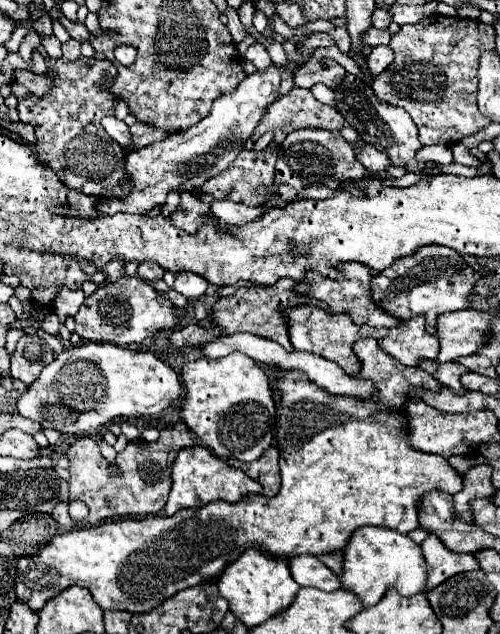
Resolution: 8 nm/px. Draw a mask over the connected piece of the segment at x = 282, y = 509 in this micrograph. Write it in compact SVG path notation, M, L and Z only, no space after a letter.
M268 369L274 375L276 387L280 391L280 403L278 403L278 433L276 433L276 443L280 449L280 475L282 475L282 487L280 493L274 497L264 497L264 495L250 495L238 503L224 503L224 501L216 501L210 505L204 505L200 509L182 509L172 517L146 517L146 519L122 519L122 521L108 521L102 523L98 527L86 527L86 529L72 529L68 533L62 533L58 537L52 537L52 541L48 543L48 547L40 549L38 553L34 553L32 557L20 557L16 561L16 597L18 601L24 601L24 605L28 605L34 613L38 613L46 601L50 601L52 597L56 597L60 591L78 585L78 587L86 587L94 601L104 609L104 611L128 611L128 613L148 613L152 611L156 605L160 605L162 601L166 601L168 597L176 595L178 591L186 589L186 587L194 587L200 581L210 581L214 577L218 577L226 565L230 565L232 561L236 561L236 555L240 555L242 551L246 551L246 547L256 547L262 549L264 553L270 553L274 557L284 557L284 559L292 559L296 555L322 555L322 553L332 553L338 549L344 549L350 535L354 533L354 529L364 527L364 525L376 525L376 527L392 527L400 533L410 533L418 527L418 499L432 489L438 491L446 491L450 495L458 493L462 489L462 477L448 465L448 461L442 455L432 455L432 453L422 453L422 451L414 451L410 447L410 439L408 439L408 431L406 431L406 421L402 417L400 411L390 411L386 407L382 407L380 403L374 401L360 401L356 397L340 397L340 395L332 395L332 393L324 393L324 389L320 389L318 385L312 385L312 381L308 381L304 377L304 373L276 373L276 369Z

